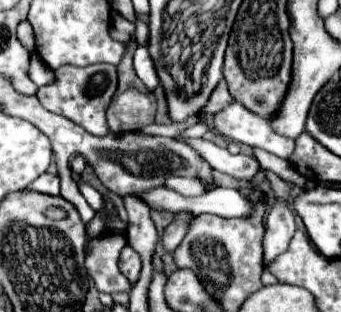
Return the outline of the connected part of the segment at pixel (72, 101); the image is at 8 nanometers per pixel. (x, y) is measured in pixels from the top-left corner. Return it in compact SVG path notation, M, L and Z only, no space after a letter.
M97 63L93 67L59 67L55 69L55 83L47 87L37 89L37 99L39 103L51 111L59 113L73 123L81 125L85 131L93 135L107 135L107 123L105 123L105 109L115 93L117 87L117 71L113 65L107 63Z

